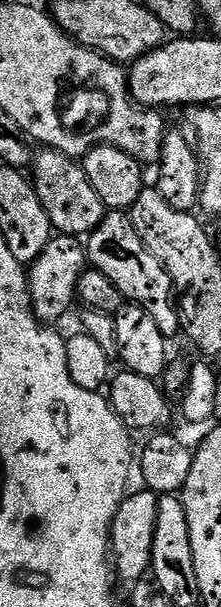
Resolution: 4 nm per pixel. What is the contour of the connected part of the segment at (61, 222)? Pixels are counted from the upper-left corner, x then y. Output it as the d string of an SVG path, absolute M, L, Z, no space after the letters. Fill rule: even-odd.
M42 147L32 155L32 182L38 194L40 205L44 205L44 213L48 213L51 228L60 235L76 235L89 237L104 221L108 209L92 189L92 181L84 173L81 162L70 155L60 153L51 147Z

